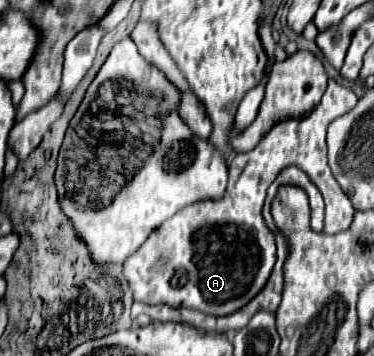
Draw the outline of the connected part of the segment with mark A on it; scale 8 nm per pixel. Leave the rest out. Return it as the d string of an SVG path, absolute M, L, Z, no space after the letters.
M330 80L328 90L322 96L322 102L318 104L318 108L314 108L314 112L302 118L288 118L274 124L272 130L264 134L264 138L258 142L254 150L238 154L228 166L228 186L222 198L200 200L182 208L176 216L160 224L158 230L154 230L148 236L148 240L124 262L124 278L130 290L134 292L134 300L144 302L144 304L196 308L212 316L228 316L240 310L242 306L246 306L264 288L276 262L276 242L274 242L272 230L268 230L268 226L264 224L262 204L264 204L268 186L274 182L280 170L288 166L302 168L308 174L308 178L316 184L316 188L324 192L324 200L328 204L328 230L324 230L324 234L336 234L336 232L348 230L354 216L354 208L348 196L340 192L334 176L330 174L330 166L326 158L326 128L334 118L350 112L356 106L356 102L358 98L352 90Z

